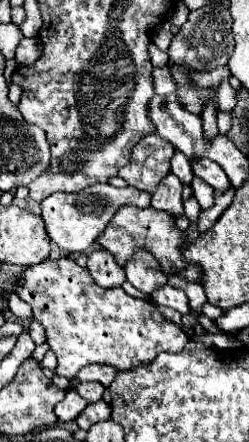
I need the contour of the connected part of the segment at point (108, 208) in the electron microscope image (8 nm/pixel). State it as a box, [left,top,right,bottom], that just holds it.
[42,183,150,253]

